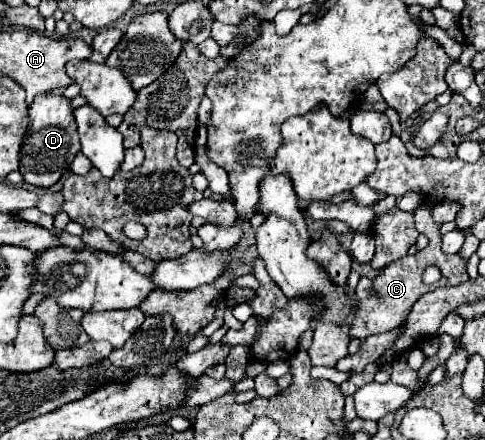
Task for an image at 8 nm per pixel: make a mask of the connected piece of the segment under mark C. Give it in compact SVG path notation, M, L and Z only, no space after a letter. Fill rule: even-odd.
M415 209L415 225L417 231L425 233L425 237L429 239L429 245L423 251L417 251L411 257L401 257L401 261L393 261L393 265L389 265L389 269L381 269L381 273L375 273L373 277L373 291L369 295L367 301L359 303L359 313L351 323L351 331L349 337L361 339L365 341L369 335L377 335L377 333L385 333L391 329L397 329L405 317L409 315L409 309L413 307L413 303L423 295L429 293L437 287L445 287L445 285L461 285L465 283L467 277L467 269L465 269L465 261L459 255L445 255L441 251L441 235L439 235L439 225L431 219L431 211L429 209ZM435 265L441 271L441 279L437 283L425 285L423 283L423 271Z

